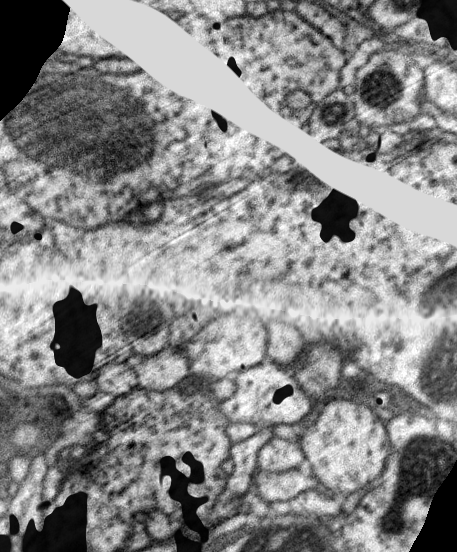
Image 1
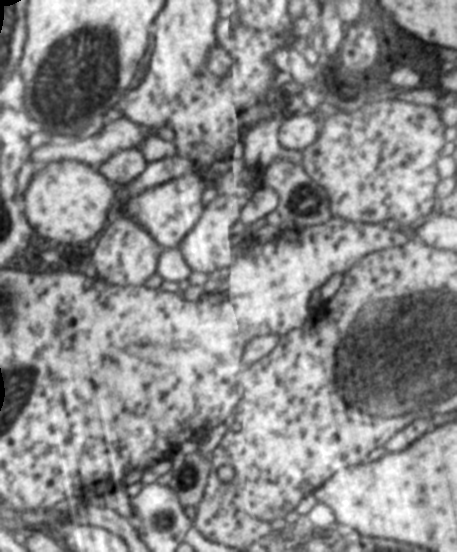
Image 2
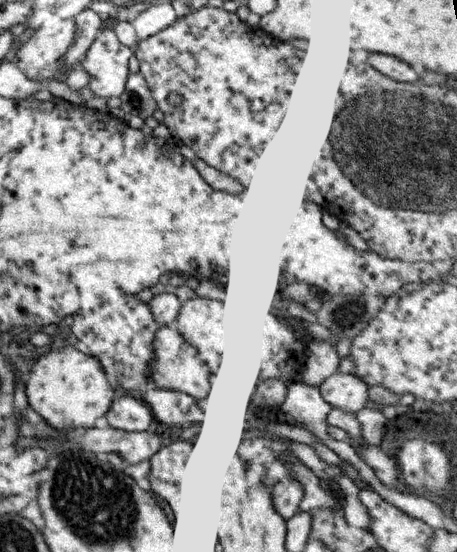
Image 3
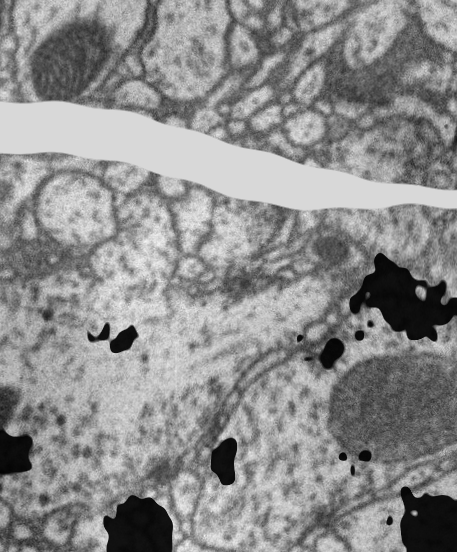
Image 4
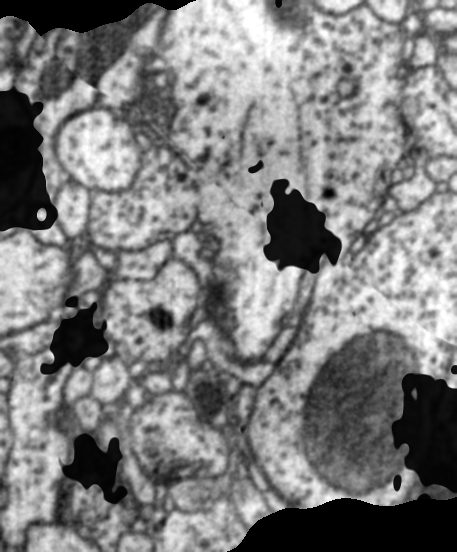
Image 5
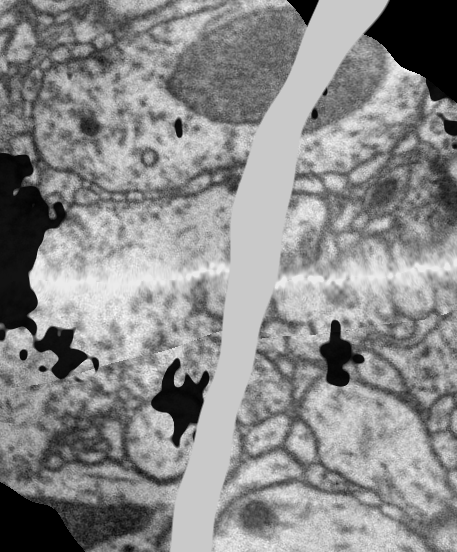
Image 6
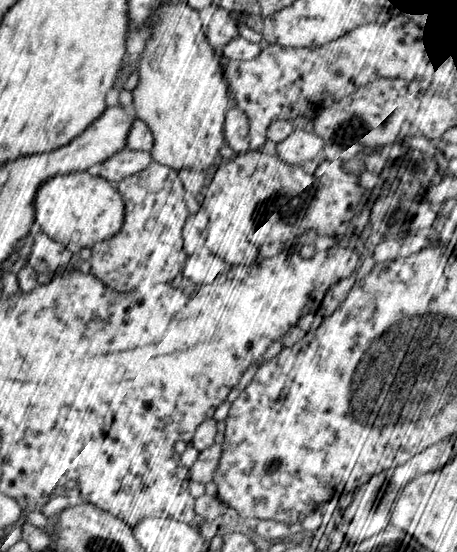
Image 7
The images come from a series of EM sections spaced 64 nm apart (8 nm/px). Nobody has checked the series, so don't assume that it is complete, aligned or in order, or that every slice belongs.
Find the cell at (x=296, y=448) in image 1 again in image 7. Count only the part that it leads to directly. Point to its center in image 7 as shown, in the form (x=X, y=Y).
(x=130, y=161)

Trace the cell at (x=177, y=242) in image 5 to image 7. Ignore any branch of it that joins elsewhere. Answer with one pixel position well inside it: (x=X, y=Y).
(x=203, y=269)

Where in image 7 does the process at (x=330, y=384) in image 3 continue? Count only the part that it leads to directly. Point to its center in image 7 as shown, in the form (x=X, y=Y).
(x=301, y=146)

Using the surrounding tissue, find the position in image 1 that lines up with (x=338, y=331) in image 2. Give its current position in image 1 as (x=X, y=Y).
(x=139, y=178)

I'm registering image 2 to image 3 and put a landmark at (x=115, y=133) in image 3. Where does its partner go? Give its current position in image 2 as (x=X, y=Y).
(x=163, y=449)

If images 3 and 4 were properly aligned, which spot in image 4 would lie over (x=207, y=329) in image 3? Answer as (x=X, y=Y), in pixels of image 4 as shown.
(x=216, y=241)

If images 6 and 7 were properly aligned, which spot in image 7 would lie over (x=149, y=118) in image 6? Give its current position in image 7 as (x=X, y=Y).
(x=310, y=419)

